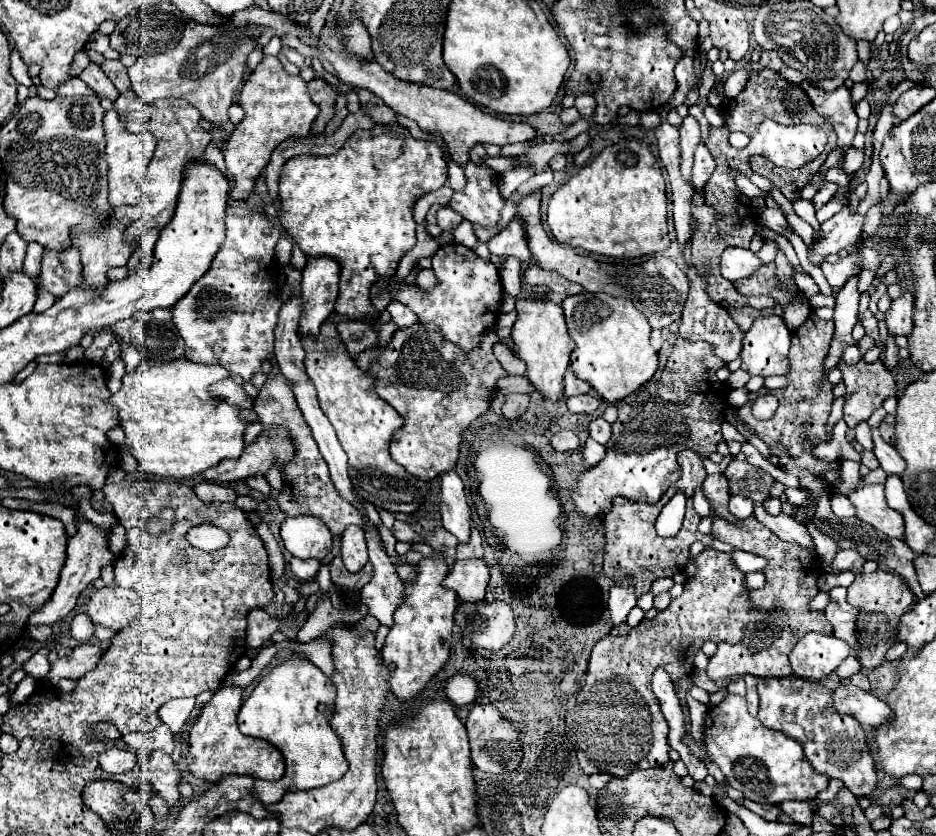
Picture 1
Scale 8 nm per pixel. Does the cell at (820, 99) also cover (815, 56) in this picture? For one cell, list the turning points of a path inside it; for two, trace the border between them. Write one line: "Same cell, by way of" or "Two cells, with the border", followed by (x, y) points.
Two cells, with the border (805, 80), (808, 80), (810, 83), (812, 83), (813, 86), (821, 87), (821, 90), (826, 91), (833, 91), (836, 90), (838, 87), (844, 86)

